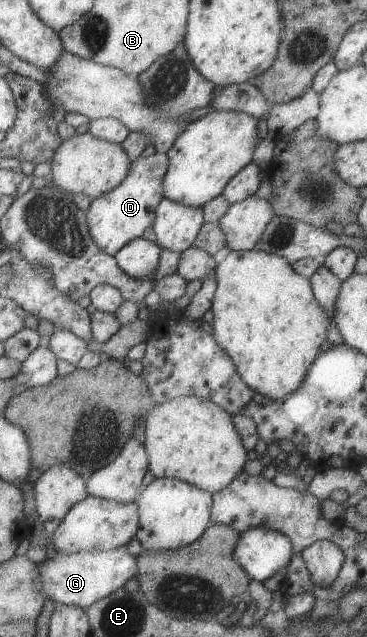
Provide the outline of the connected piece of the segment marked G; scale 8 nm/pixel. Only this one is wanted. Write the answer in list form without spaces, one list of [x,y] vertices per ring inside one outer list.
[[[126,546],[105,552],[56,552],[50,560],[38,564],[38,578],[42,584],[40,591],[45,598],[50,598],[55,604],[70,604],[86,609],[122,588],[136,574],[137,557],[127,552]]]

